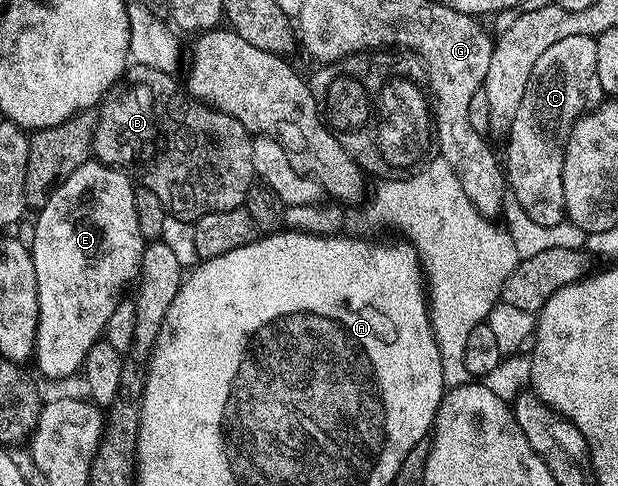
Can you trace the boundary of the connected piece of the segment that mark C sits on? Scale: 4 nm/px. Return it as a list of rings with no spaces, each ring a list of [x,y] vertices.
[[[569,36],[566,40],[557,40],[557,44],[549,44],[545,52],[541,52],[537,64],[533,64],[533,72],[529,75],[529,84],[525,84],[525,96],[521,96],[521,104],[515,109],[511,121],[511,129],[506,131],[507,162],[505,158],[505,182],[509,187],[510,197],[521,204],[525,216],[537,224],[557,224],[565,218],[565,188],[563,187],[563,142],[561,136],[566,135],[584,113],[588,105],[587,93],[597,82],[597,44],[595,38],[589,36]]]

